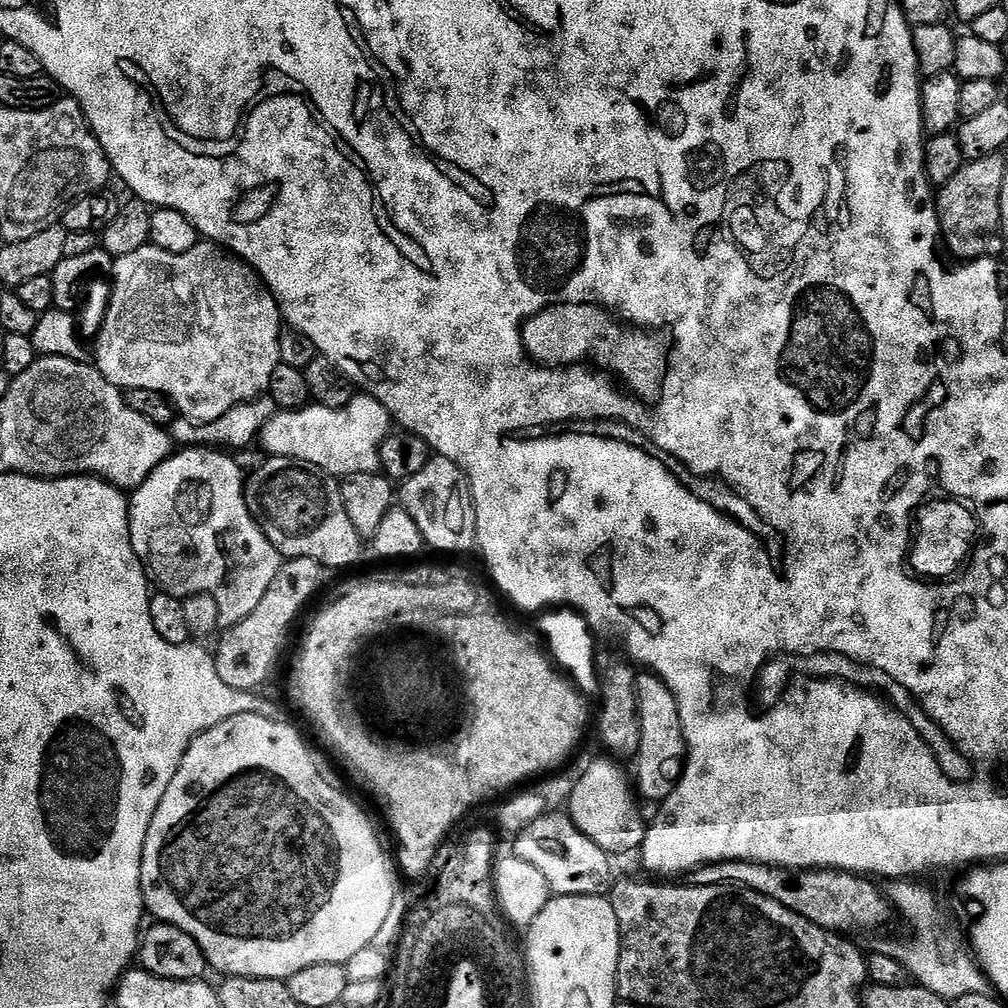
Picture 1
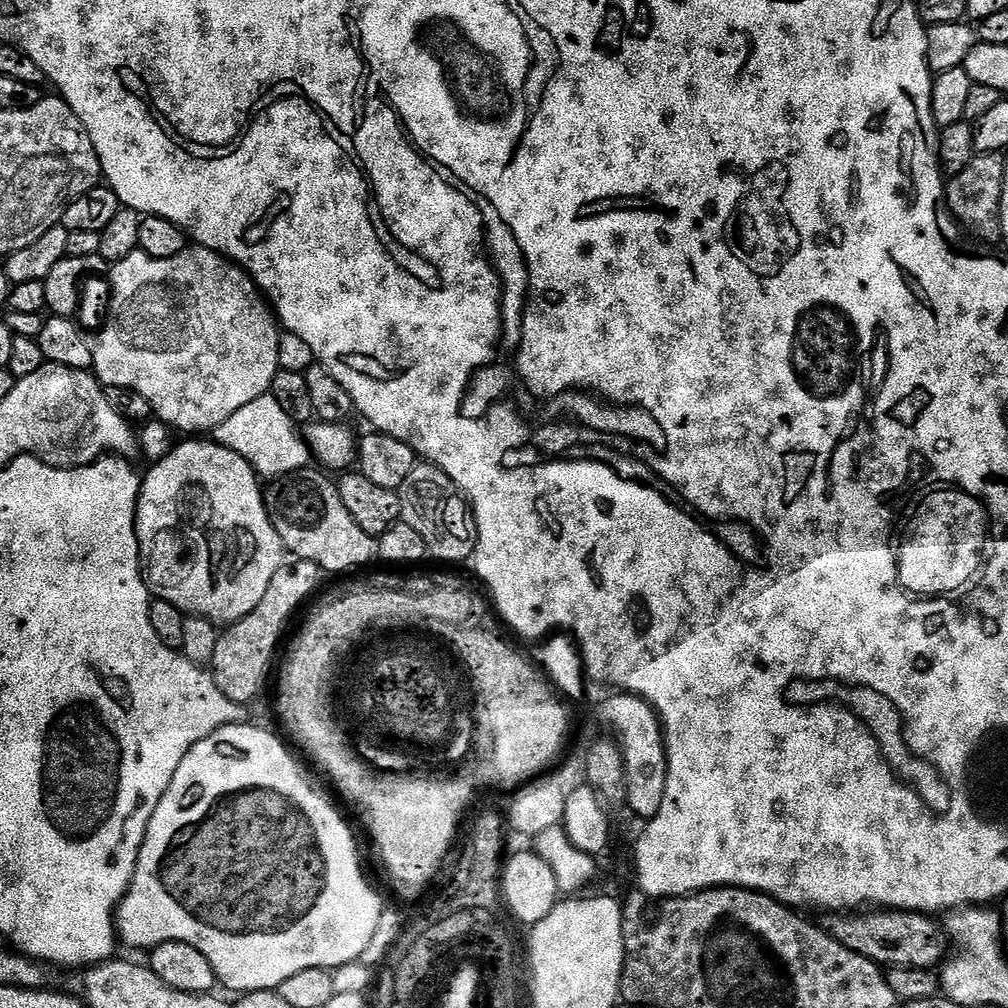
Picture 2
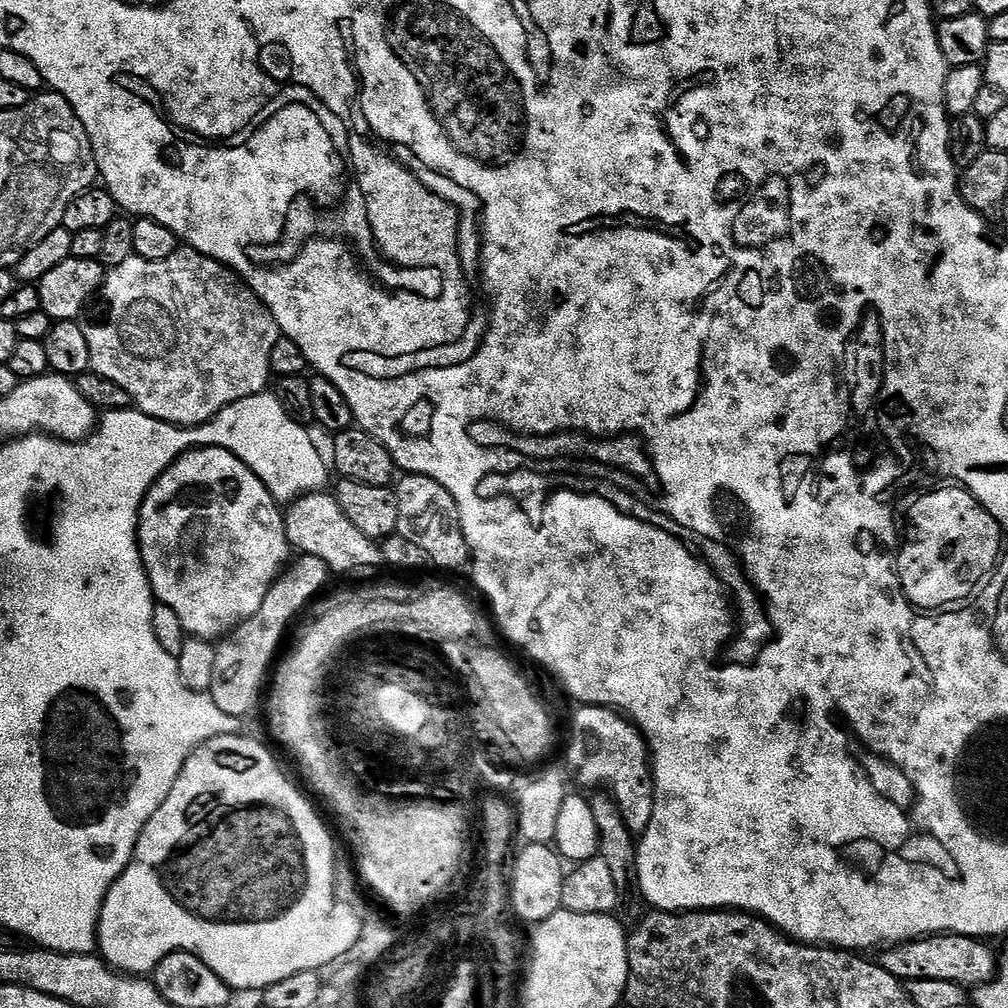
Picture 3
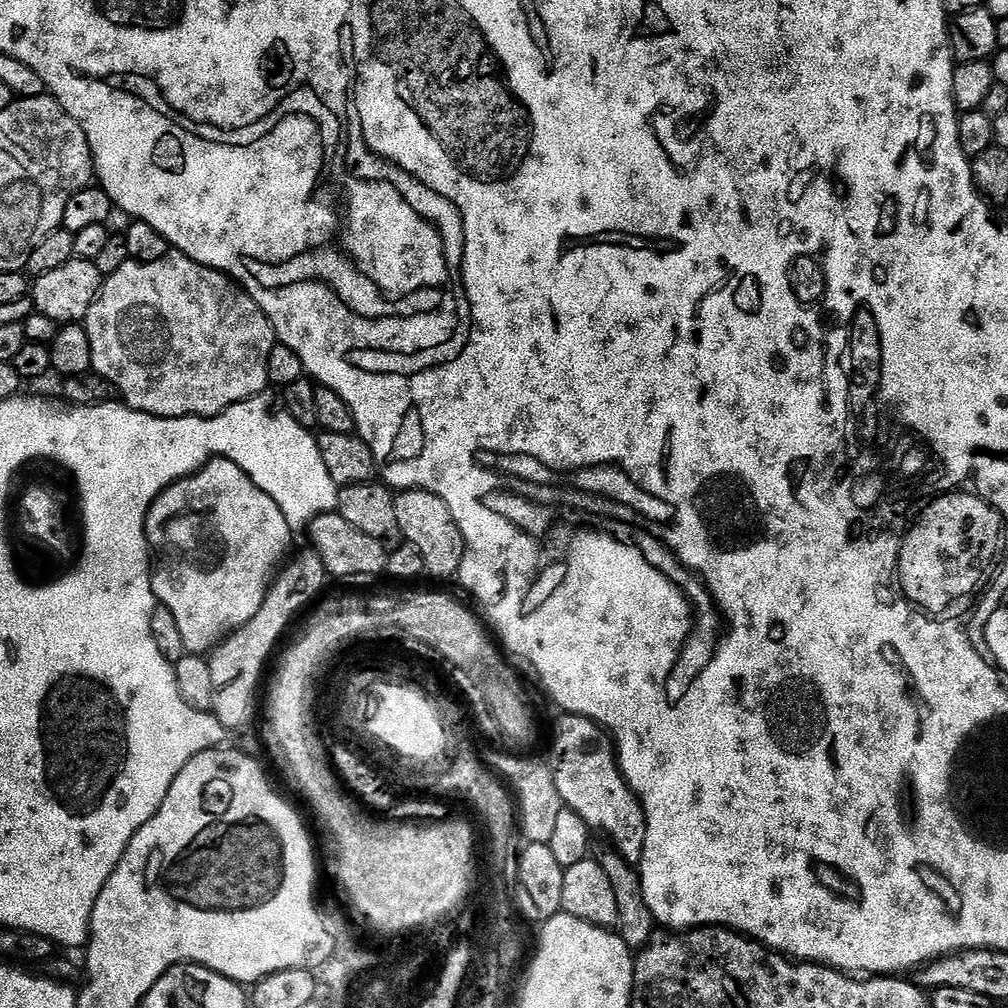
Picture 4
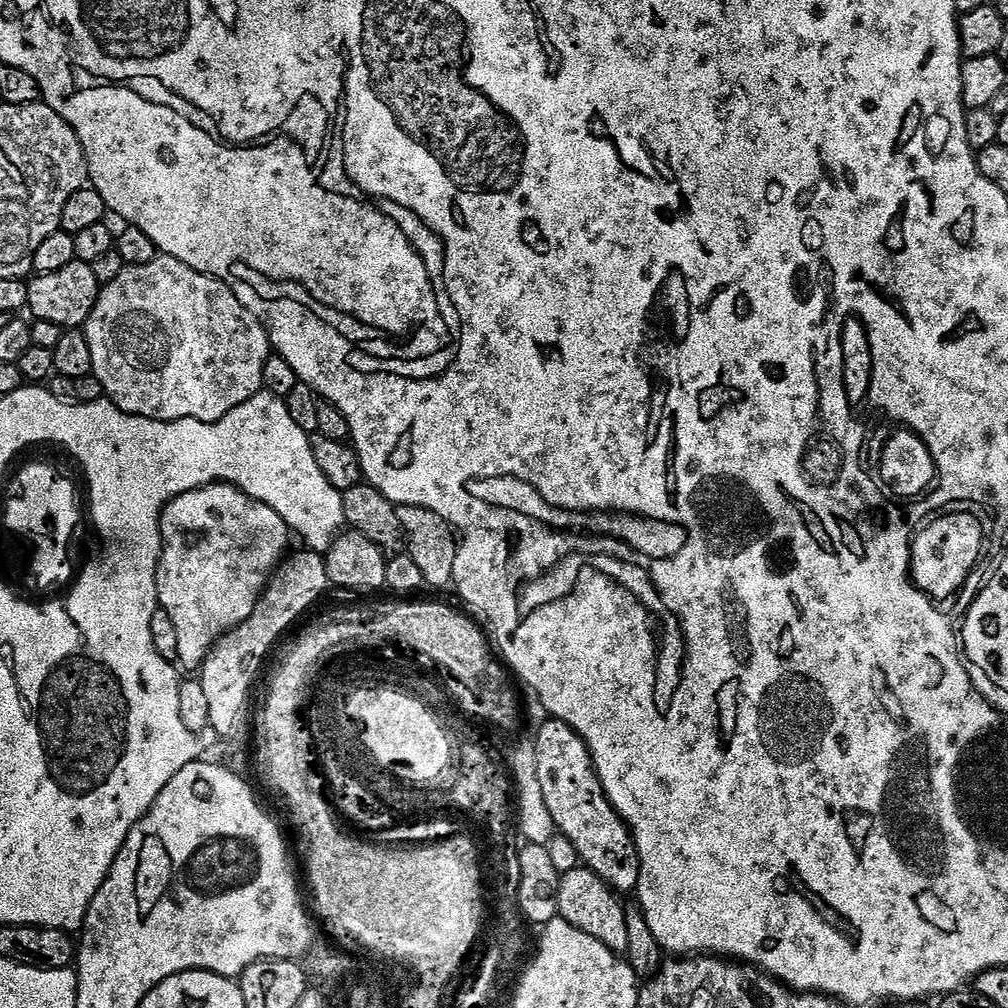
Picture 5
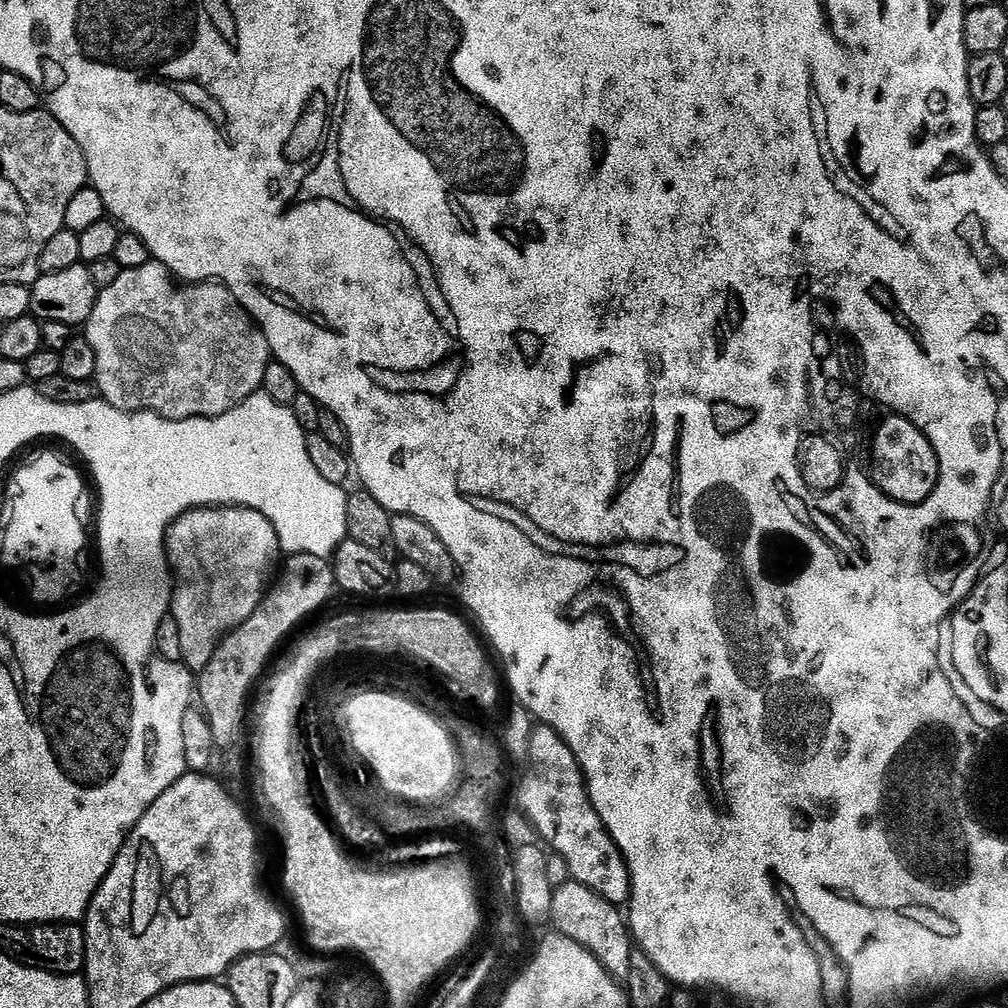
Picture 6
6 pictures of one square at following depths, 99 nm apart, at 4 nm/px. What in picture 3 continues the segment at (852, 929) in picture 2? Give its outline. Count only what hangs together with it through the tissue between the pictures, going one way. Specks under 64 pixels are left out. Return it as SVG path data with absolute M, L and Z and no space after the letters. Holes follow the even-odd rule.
M942 932L934 936L921 936L918 940L907 940L905 944L893 944L891 946L885 947L883 951L879 953L881 954L878 957L878 963L880 967L886 969L886 971L894 977L895 980L899 980L901 982L907 982L909 980L917 980L918 978L935 978L941 982L954 982L955 984L962 984L965 988L972 990L977 986L982 984L988 984L992 981L994 977L996 977L996 969L998 967L998 952L994 947L991 948L991 943L985 942L983 939L974 937L974 936L959 936L958 934L954 934L953 932Z

